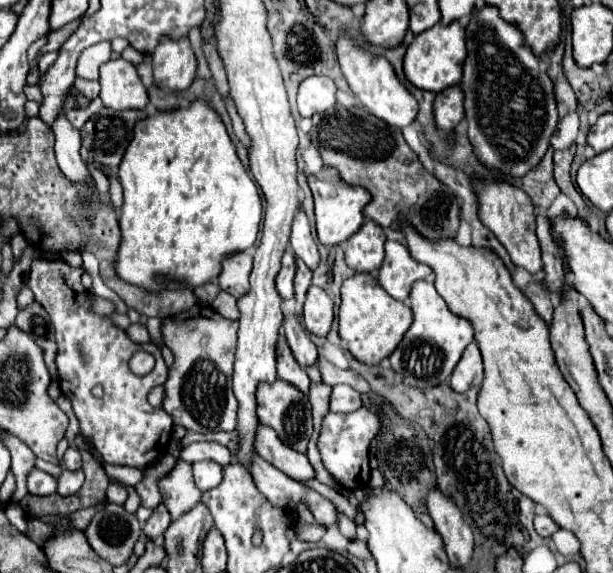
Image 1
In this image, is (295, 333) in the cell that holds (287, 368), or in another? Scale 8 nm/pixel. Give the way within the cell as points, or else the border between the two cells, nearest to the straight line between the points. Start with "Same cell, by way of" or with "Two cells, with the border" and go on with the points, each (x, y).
Two cells, with the border (286, 339), (288, 341), (290, 350), (292, 351), (294, 358), (296, 359), (296, 362), (303, 369), (305, 369)

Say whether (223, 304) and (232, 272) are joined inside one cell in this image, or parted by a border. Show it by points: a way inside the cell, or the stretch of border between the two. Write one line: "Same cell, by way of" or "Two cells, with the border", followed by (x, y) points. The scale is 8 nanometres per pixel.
Two cells, with the border (221, 290), (224, 290), (224, 292), (228, 292), (228, 294), (231, 294), (232, 296), (234, 296), (234, 298), (237, 299)

